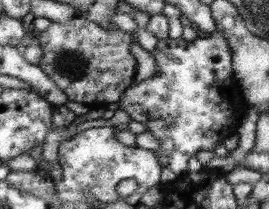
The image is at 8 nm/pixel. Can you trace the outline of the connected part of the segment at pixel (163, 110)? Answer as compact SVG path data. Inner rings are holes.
M215 30L213 35L200 36L193 41L185 41L182 38L177 40L172 40L169 37L165 39L159 39L157 46L154 50L153 56L155 58L155 74L153 77L148 78L148 80L143 80L139 84L134 84L133 87L130 87L124 94L123 97L117 102L119 104L119 109L127 112L133 120L137 122L142 122L147 131L153 133L159 140L161 140L161 148L159 153L156 153L161 162L166 165L171 171L173 171L177 176L188 175L188 161L191 157L197 156L197 152L207 152L213 151L216 144L223 143L223 140L227 138L230 134L233 134L237 130L239 124L238 120L240 116L245 114L245 111L252 106L250 106L243 98L242 93L240 92L238 86L235 84L236 79L233 76L233 53L229 49L229 42L225 39L225 35L219 30Z

